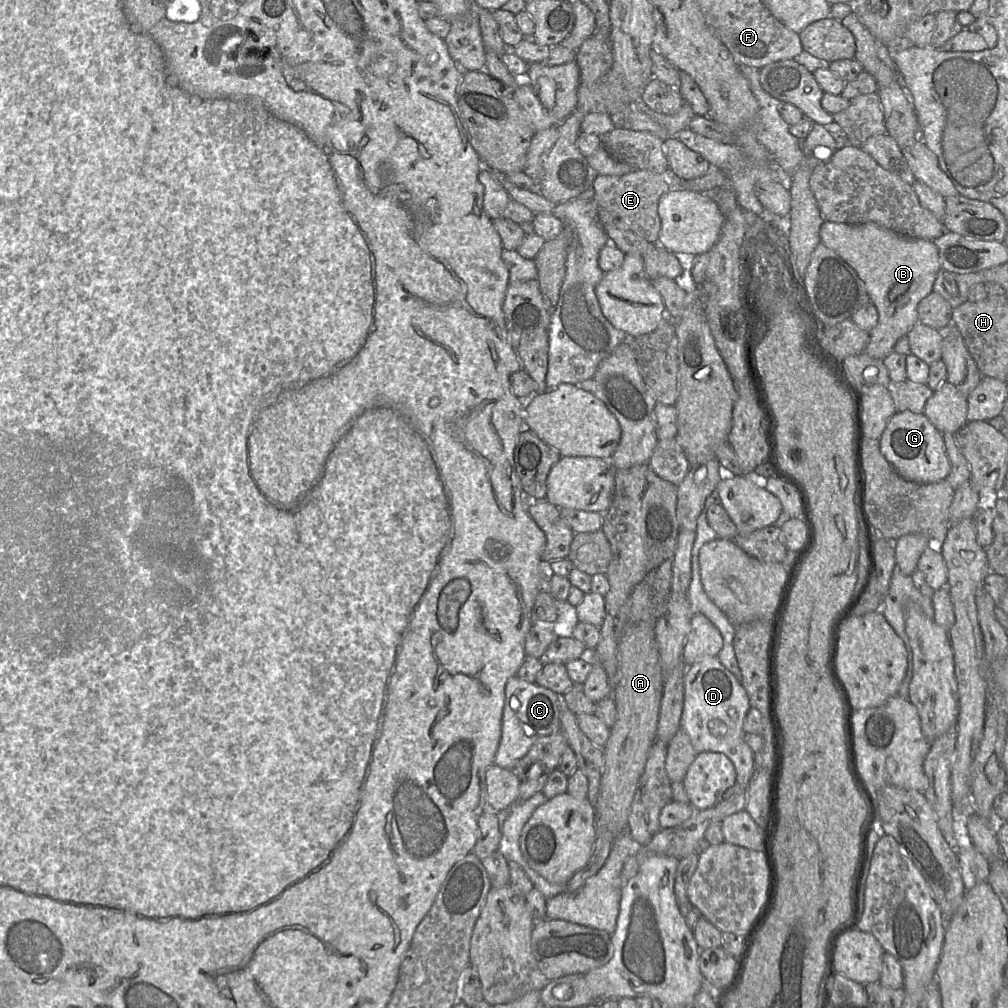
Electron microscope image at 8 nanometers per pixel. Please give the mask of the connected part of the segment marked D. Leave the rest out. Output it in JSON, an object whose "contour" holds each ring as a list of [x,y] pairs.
{"contour":[[[702,656],[688,666],[684,675],[684,704],[680,718],[680,728],[689,736],[697,754],[719,752],[734,764],[736,782],[742,790],[734,794],[725,806],[726,816],[745,810],[747,788],[754,772],[753,750],[744,741],[744,719],[750,708],[749,699],[741,682],[727,670],[715,656]]]}

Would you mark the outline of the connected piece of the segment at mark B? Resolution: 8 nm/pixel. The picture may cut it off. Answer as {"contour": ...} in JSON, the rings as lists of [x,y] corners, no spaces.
{"contour":[[[825,221],[820,229],[820,237],[821,237],[821,242],[826,247],[828,247],[829,249],[837,253],[852,269],[854,269],[857,275],[864,282],[868,295],[870,297],[870,300],[876,306],[879,313],[878,323],[876,327],[870,331],[870,339],[864,352],[867,353],[872,358],[884,361],[886,356],[890,354],[892,351],[894,351],[895,345],[898,342],[898,340],[904,336],[907,336],[910,329],[912,329],[915,326],[915,324],[919,322],[918,313],[917,313],[918,305],[925,297],[927,297],[933,291],[933,285],[934,285],[935,279],[941,267],[937,246],[935,245],[934,241],[919,239],[919,238],[912,238],[905,235],[901,235],[890,229],[881,227],[872,222],[865,223],[865,224],[845,224],[845,223]]]}

